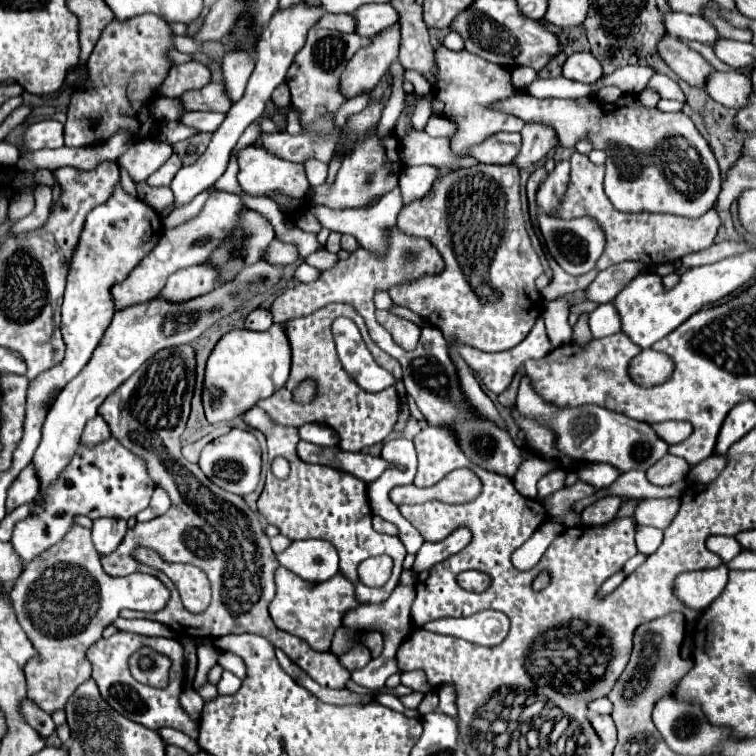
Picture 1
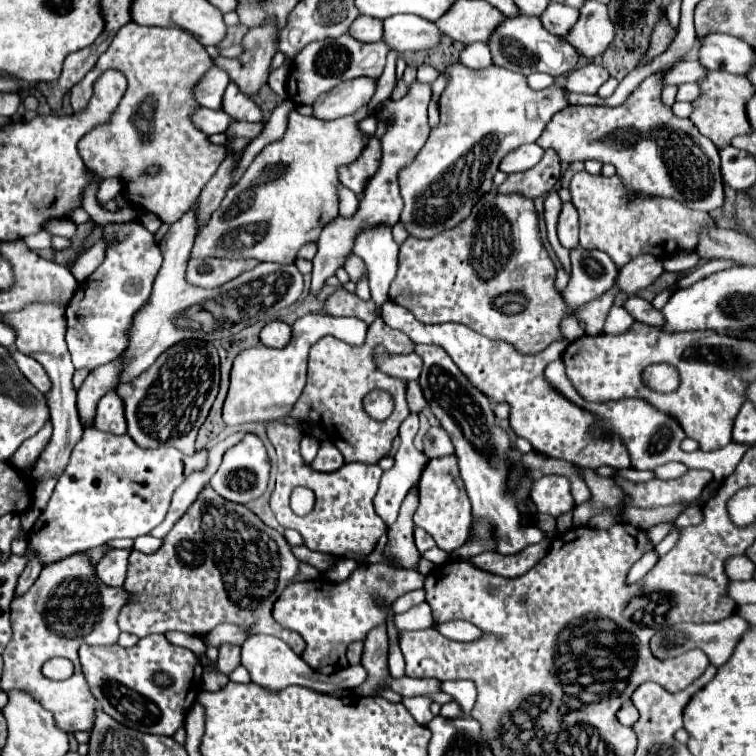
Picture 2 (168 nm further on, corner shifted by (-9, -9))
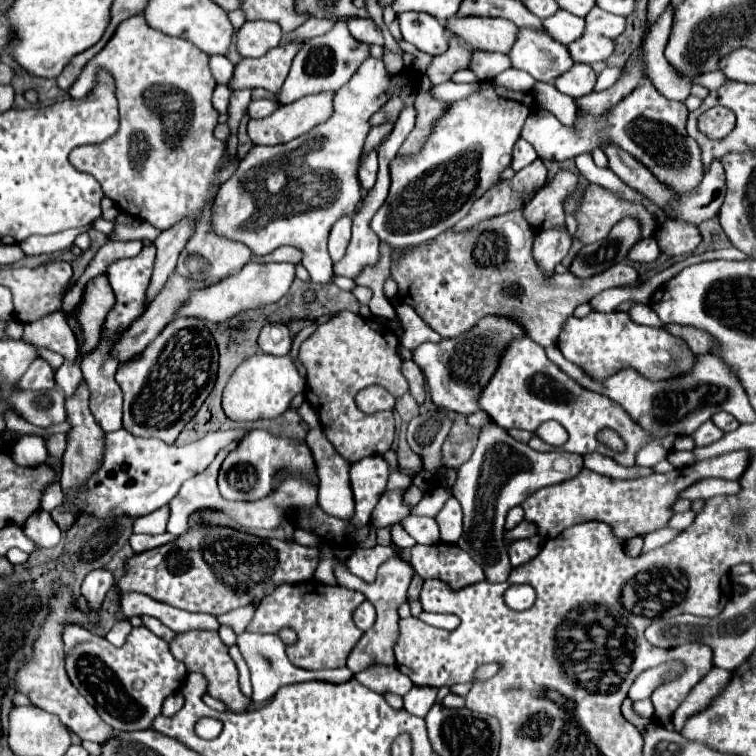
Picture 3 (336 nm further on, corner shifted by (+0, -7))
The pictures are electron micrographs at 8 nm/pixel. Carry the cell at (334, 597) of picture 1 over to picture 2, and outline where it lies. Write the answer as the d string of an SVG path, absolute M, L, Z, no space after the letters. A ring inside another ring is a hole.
M361 565L343 583L331 583L327 579L291 583L275 601L273 619L287 629L301 633L307 643L303 661L311 669L331 675L349 665L345 657L349 643L363 641L375 625L385 623L385 613L375 603L375 595L385 597L391 605L399 595L413 589L423 589L423 579L425 575L417 571L387 569L385 565Z

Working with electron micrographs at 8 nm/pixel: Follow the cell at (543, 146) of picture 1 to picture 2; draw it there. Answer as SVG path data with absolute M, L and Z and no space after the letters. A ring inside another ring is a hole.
M547 149L543 159L529 171L513 173L507 177L505 183L497 187L497 193L519 193L529 199L537 199L541 195L547 195L555 183L559 181L559 157L553 149Z

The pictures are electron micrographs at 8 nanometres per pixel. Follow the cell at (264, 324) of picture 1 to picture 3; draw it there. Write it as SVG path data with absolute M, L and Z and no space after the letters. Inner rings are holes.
M266 323L258 335L258 345L264 353L286 355L292 347L292 333L284 323Z

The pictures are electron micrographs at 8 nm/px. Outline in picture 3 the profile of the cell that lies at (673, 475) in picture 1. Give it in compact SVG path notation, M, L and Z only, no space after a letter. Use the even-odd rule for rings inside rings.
M734 451L682 469L672 469L668 473L652 473L640 479L610 479L588 469L582 469L582 473L574 479L538 489L526 499L526 503L522 503L522 509L526 513L526 521L536 523L540 537L558 535L566 527L580 521L604 521L614 529L618 537L630 539L664 527L672 517L670 507L676 503L678 493L696 483L698 479L704 477L738 479L738 475L742 475L742 471L746 469L746 463L748 451Z

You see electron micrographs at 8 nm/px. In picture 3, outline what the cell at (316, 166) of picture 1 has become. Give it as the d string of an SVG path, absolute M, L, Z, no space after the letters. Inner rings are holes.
M348 215L340 217L332 231L330 231L330 241L328 241L328 251L333 263L338 262L338 259L344 257L344 251L351 239L352 219Z

